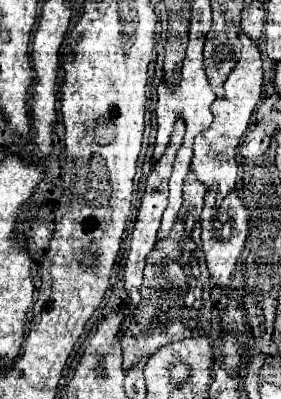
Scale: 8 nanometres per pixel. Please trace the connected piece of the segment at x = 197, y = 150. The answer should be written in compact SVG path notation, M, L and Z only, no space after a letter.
M243 31L239 33L239 39L243 43L241 59L235 63L233 71L229 73L225 81L225 93L223 97L217 97L213 103L213 123L209 125L207 131L199 133L193 143L193 163L191 167L195 169L197 177L205 187L217 185L219 187L219 199L227 195L235 187L235 177L237 177L237 147L243 143L245 131L249 129L251 115L255 105L261 99L261 85L263 85L263 63L261 63L261 53L259 47L251 37L247 37Z

